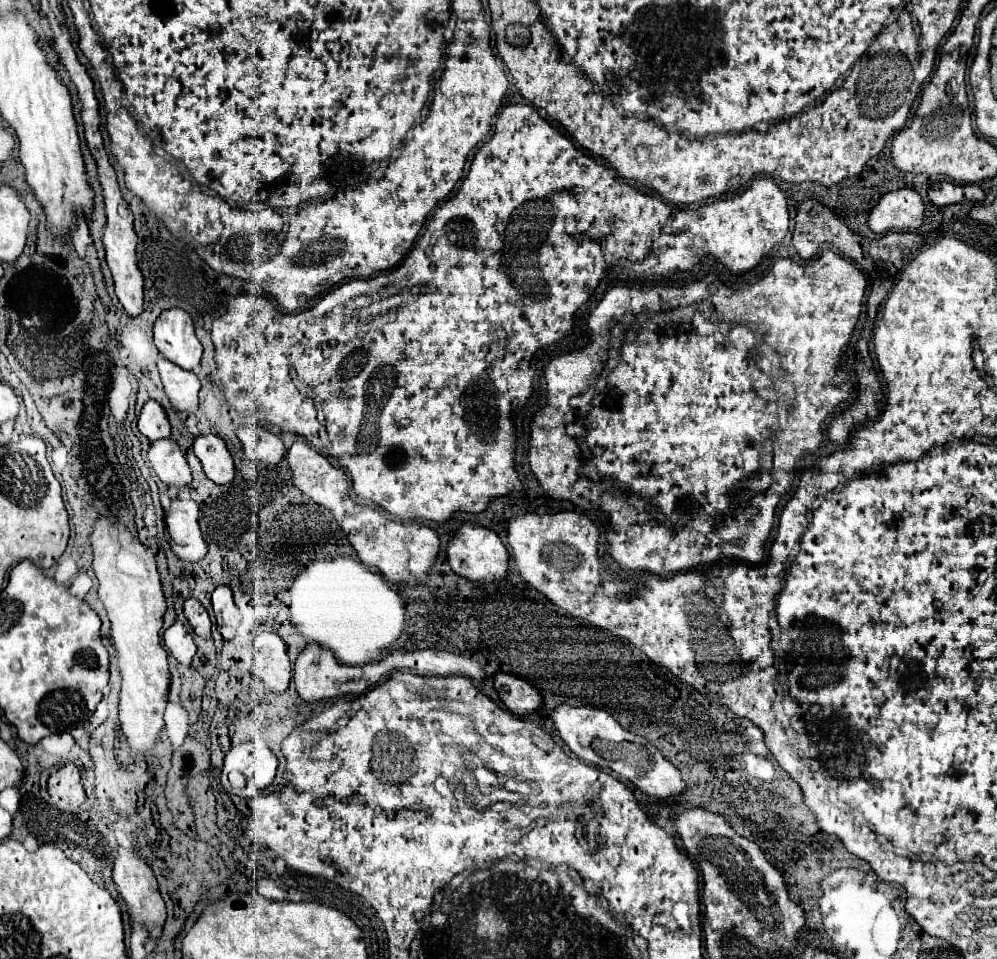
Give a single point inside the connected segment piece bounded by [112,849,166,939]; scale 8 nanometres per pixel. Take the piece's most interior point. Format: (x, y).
(136, 884)

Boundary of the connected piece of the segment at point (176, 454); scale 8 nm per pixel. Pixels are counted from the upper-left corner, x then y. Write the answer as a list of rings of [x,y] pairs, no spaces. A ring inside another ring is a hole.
[[[172,439],[152,441],[150,451],[148,451],[148,459],[150,459],[154,473],[158,475],[158,479],[164,485],[168,485],[168,487],[190,485],[190,481],[192,481],[190,467],[188,467],[180,447]]]

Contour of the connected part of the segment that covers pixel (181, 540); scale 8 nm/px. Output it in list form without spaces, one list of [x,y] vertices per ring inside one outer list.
[[[174,499],[166,513],[166,531],[170,535],[170,547],[178,559],[184,561],[200,561],[206,555],[206,543],[202,539],[202,531],[198,525],[198,503],[192,499]]]

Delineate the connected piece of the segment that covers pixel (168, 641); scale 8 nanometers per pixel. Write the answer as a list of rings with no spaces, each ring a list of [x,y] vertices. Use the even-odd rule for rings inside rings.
[[[176,621],[170,629],[166,629],[164,633],[164,645],[166,649],[172,653],[172,657],[182,663],[182,665],[190,665],[192,657],[196,655],[196,645],[192,635],[188,633],[188,629]]]

